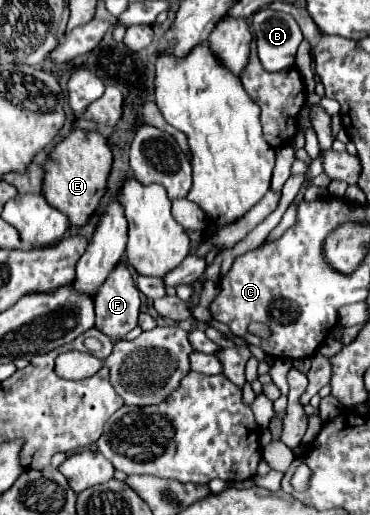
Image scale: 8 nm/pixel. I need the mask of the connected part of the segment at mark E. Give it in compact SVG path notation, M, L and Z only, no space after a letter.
M73 130L61 144L51 152L51 160L45 164L43 194L51 206L57 206L73 226L85 226L95 214L105 190L107 176L111 172L113 156L105 136L89 130Z

